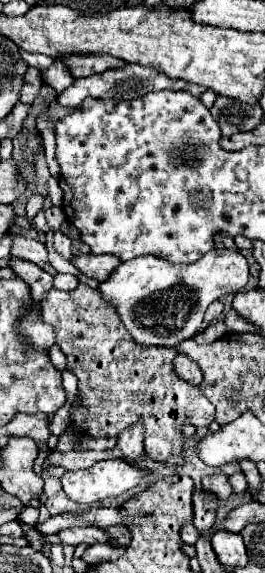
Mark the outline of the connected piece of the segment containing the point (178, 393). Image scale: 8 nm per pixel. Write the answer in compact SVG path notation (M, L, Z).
M79 284L75 290L57 290L51 288L45 292L41 300L41 314L43 322L55 326L57 346L67 356L67 370L71 370L79 380L79 408L71 408L71 424L77 432L103 438L103 436L117 436L127 426L133 426L137 420L143 422L145 434L143 444L147 456L161 464L161 466L181 466L183 460L183 424L193 426L209 426L215 420L215 406L211 404L203 392L181 378L171 370L171 358L177 356L173 348L143 348L135 346L131 338L127 338L127 330L119 326L119 318L115 318L115 310L111 304L103 304L99 292L85 284Z

